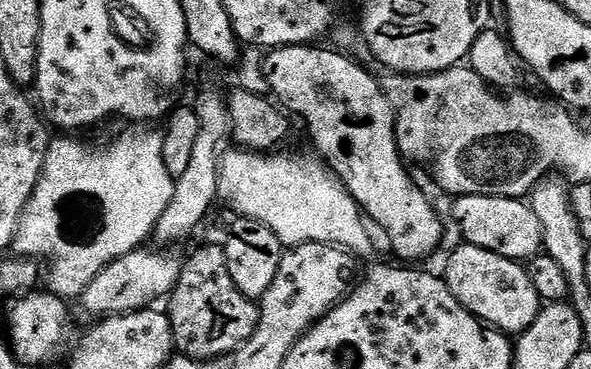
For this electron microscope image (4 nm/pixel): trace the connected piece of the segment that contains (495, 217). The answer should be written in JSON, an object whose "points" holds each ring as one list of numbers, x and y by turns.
{"points":[[458,196,452,212,467,243,517,262,527,262,543,249,542,226,531,203,510,196]]}

